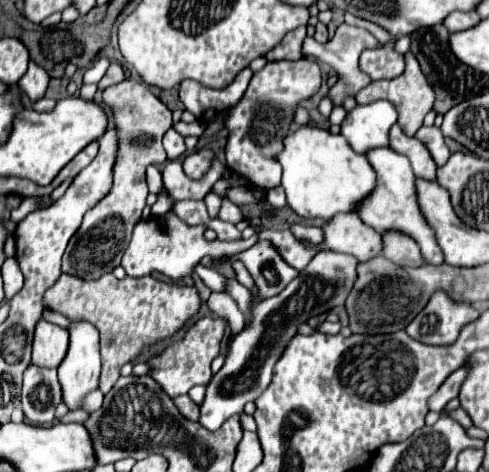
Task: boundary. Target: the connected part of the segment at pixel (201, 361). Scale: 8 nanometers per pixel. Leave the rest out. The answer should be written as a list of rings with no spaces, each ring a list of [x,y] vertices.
[[[215,315],[195,317],[187,325],[183,339],[167,345],[161,353],[157,353],[157,355],[147,359],[149,377],[153,377],[157,381],[157,385],[169,397],[183,395],[193,385],[207,385],[209,379],[211,379],[211,361],[221,351],[221,341],[225,337],[225,329],[227,329],[227,319],[223,319],[223,317],[215,317]]]

